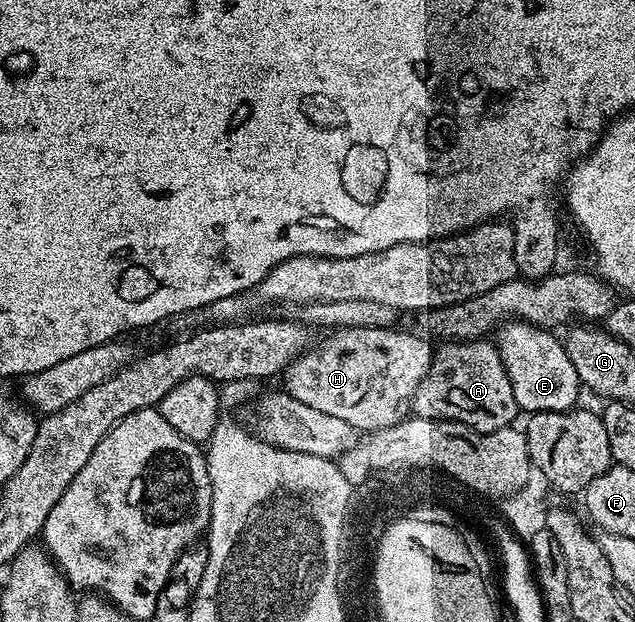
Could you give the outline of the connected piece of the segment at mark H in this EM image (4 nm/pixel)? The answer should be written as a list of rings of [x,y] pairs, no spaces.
[[[335,327],[328,337],[312,344],[293,363],[289,363],[281,374],[282,388],[293,399],[306,403],[325,415],[334,415],[345,419],[356,431],[374,431],[384,429],[404,420],[408,416],[411,396],[427,374],[431,366],[433,345],[426,336],[410,331],[406,333],[400,327]]]

